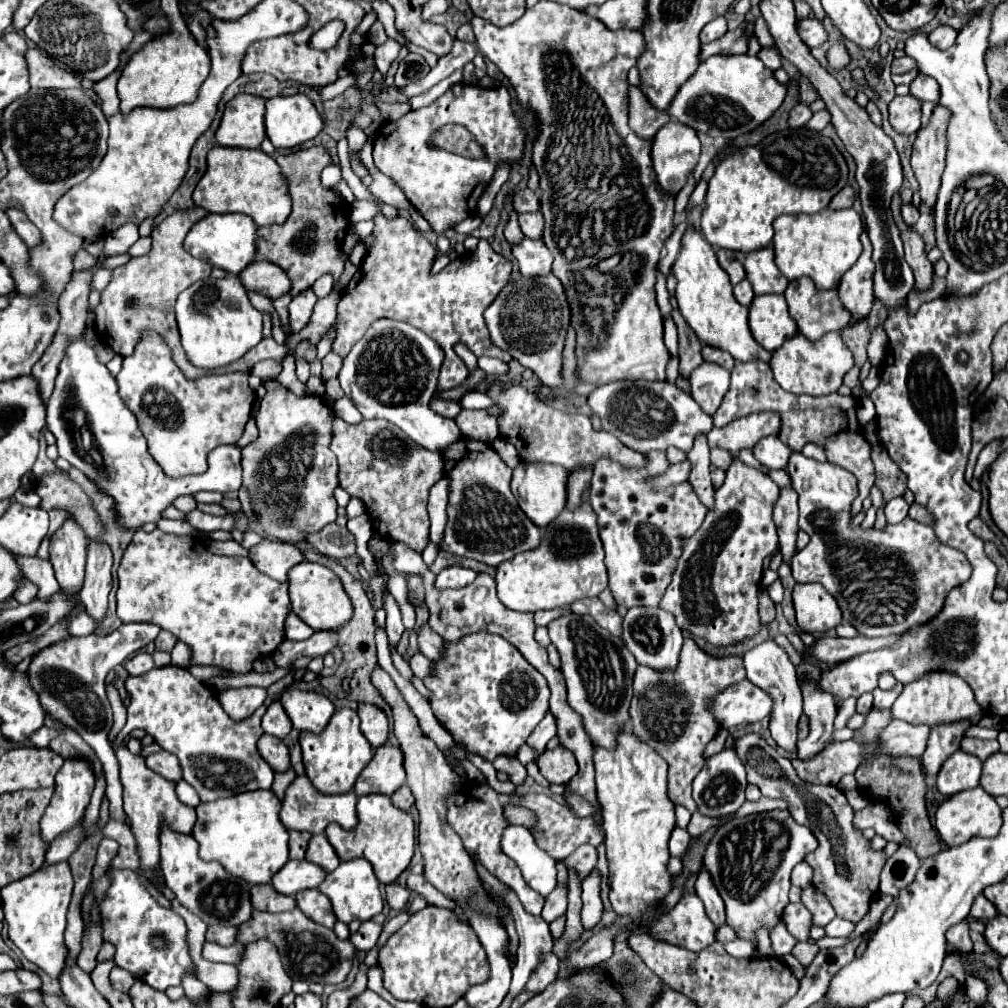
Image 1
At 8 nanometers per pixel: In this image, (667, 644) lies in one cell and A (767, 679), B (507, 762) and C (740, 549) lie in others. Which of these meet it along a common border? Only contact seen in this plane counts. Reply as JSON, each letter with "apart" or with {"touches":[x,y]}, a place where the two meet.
{"A":"apart","B":"apart","C":{"touches":[673,617]}}

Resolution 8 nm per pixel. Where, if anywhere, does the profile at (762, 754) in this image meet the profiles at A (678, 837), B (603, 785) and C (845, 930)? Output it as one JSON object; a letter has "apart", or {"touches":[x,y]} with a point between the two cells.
{"A":"apart","B":"apart","C":{"touches":[846,919]}}

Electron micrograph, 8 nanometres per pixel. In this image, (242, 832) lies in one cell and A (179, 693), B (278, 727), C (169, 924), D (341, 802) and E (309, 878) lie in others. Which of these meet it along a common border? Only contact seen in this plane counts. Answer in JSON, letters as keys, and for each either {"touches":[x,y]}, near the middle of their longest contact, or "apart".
{"A":{"touches":[235,794]},"B":"apart","C":"apart","D":{"touches":[279,817]},"E":{"touches":[278,869]}}

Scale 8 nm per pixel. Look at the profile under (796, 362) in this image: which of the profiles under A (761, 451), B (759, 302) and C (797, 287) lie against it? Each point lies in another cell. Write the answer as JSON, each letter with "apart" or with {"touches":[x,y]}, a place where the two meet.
{"A":"apart","B":{"touches":[783,342]},"C":{"touches":[819,338]}}

